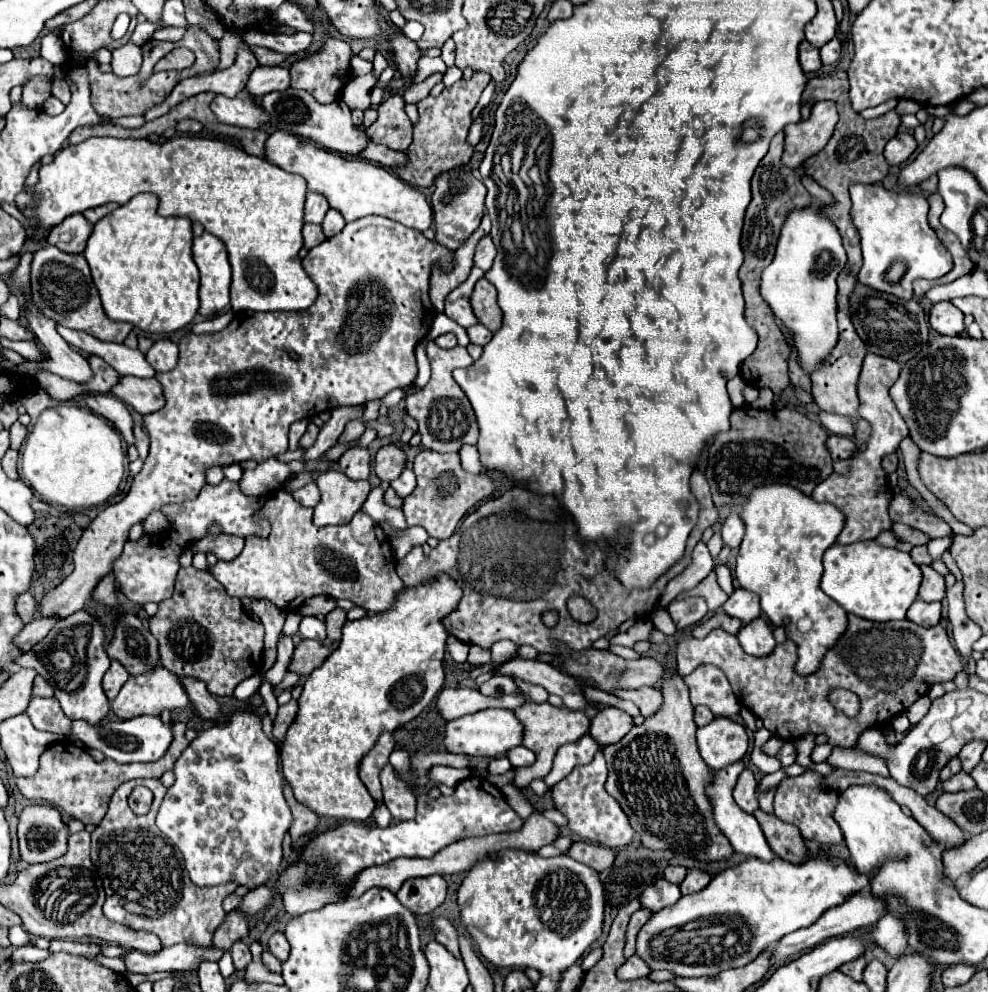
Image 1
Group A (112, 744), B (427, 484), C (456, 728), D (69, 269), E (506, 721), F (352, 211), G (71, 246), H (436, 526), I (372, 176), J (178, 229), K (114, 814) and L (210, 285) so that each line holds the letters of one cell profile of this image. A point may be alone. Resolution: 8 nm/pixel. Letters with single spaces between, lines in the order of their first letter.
A
B H
C E
D
F I
G
J
K
L

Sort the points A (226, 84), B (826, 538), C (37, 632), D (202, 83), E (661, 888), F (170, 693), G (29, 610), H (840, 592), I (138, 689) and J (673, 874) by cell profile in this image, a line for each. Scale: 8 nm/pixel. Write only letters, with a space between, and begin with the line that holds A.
A D
B
C
E
F I
G
H
J

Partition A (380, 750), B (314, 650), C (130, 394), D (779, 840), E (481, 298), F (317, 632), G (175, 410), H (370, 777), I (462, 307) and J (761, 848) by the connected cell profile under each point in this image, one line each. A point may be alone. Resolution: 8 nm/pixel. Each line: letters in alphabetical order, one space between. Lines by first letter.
A H
B
C
D
E
F
G
I
J

